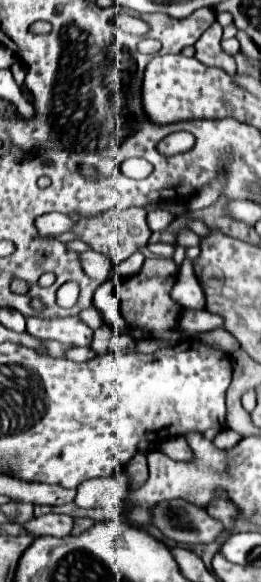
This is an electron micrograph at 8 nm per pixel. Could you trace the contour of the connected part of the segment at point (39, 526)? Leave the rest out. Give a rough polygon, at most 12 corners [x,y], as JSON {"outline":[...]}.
{"outline":[[46,514],[24,528],[32,536],[68,536],[74,516]]}

